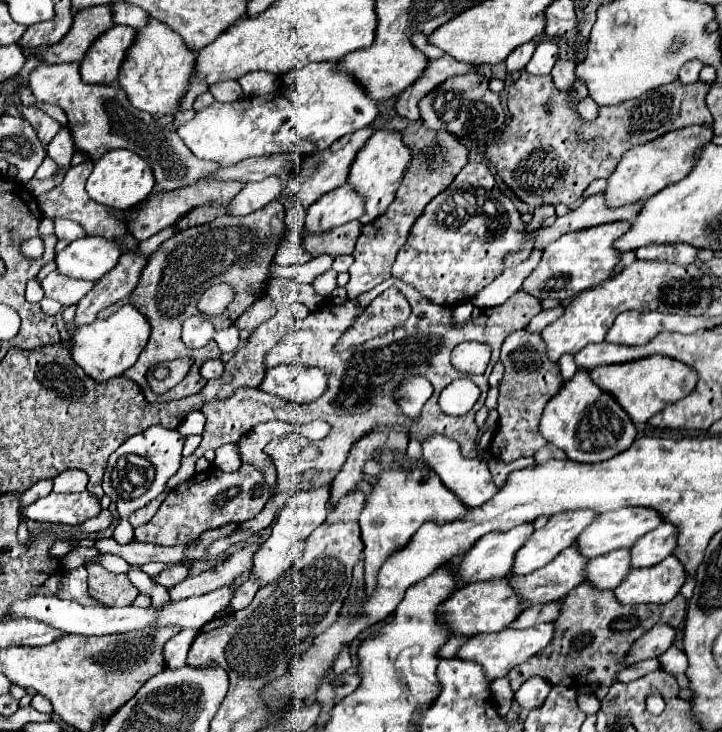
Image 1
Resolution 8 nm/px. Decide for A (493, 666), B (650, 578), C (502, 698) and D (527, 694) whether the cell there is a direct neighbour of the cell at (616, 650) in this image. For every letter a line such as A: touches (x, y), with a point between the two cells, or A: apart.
A: touches (537, 652)
B: touches (642, 603)
C: touches (509, 684)
D: touches (534, 676)

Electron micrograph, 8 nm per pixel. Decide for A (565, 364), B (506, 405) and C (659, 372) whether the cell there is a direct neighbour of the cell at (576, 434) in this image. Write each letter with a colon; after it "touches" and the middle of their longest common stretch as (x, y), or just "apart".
A: touches (572, 377)
B: touches (542, 414)
C: touches (611, 397)

